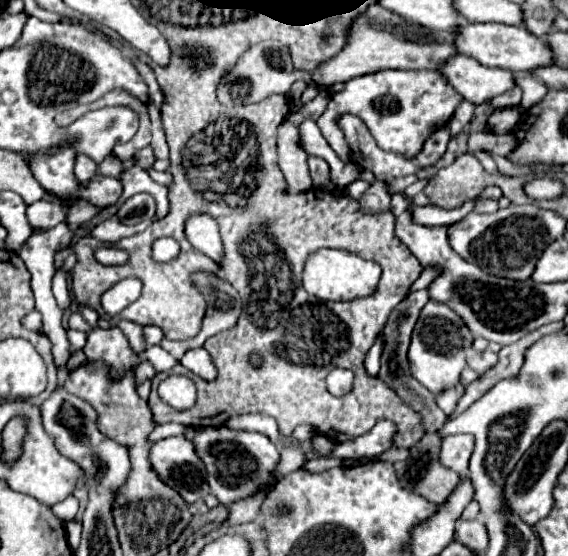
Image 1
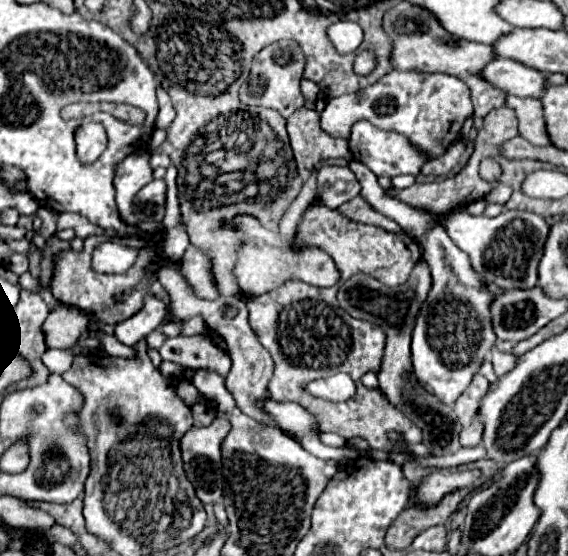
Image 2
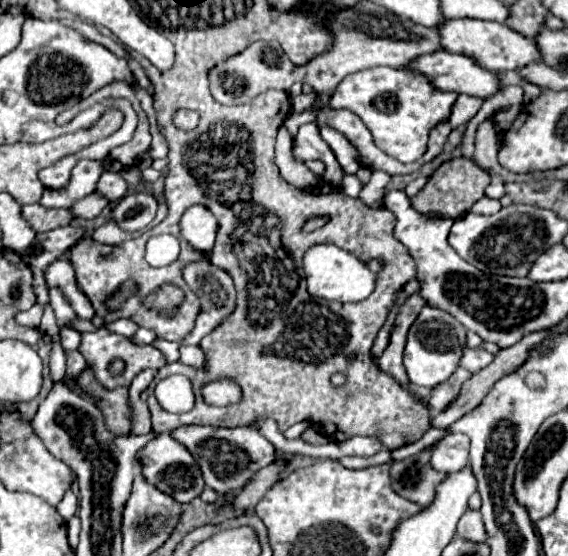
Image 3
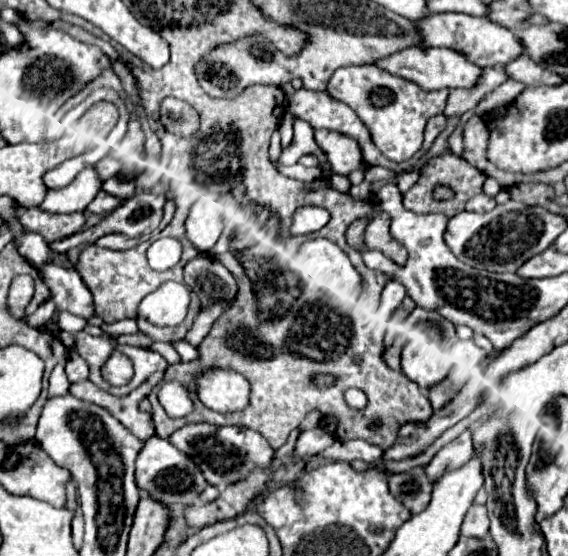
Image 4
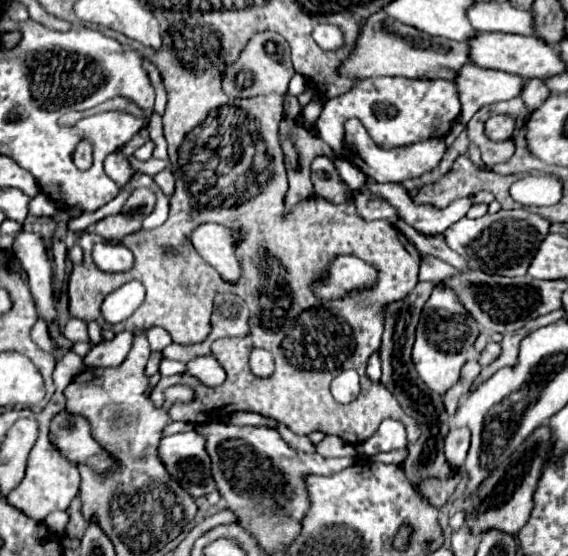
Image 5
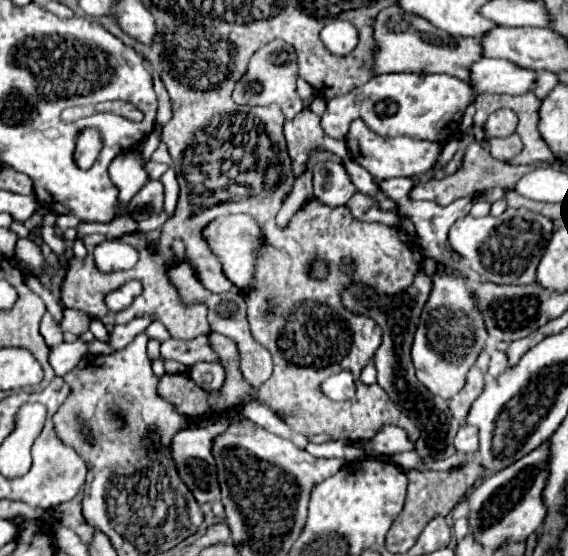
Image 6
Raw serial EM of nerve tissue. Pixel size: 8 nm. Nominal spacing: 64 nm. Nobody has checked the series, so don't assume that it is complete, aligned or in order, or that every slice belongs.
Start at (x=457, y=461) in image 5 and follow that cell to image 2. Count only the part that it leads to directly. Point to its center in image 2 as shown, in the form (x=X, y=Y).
(x=471, y=437)

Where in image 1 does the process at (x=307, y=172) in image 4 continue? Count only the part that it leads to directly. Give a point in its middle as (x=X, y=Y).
(x=293, y=163)

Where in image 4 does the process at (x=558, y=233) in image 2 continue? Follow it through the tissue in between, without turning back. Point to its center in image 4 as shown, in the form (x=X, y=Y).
(x=550, y=264)

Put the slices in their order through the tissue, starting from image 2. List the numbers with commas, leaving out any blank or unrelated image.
2, 6, 5, 1, 3, 4

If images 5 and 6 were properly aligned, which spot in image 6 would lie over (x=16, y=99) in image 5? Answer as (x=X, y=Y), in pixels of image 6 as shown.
(x=15, y=92)

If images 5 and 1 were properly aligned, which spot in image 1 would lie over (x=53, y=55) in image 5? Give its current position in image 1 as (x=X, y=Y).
(x=51, y=45)

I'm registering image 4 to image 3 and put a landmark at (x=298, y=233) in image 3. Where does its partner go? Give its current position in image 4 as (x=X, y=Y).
(x=293, y=231)

